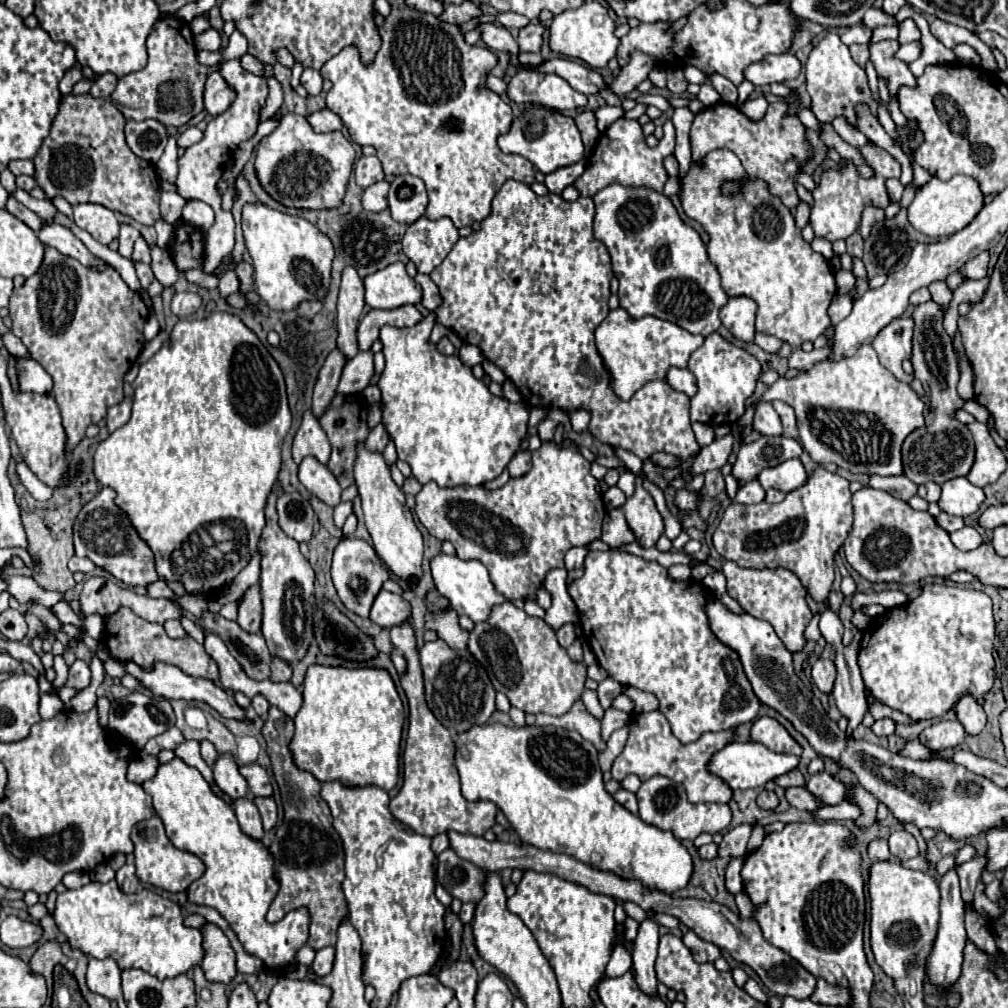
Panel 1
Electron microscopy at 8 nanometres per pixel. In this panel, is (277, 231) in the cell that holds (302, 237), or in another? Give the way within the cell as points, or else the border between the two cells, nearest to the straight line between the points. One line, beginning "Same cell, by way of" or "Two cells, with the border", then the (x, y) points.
Same cell, by way of (290, 233)

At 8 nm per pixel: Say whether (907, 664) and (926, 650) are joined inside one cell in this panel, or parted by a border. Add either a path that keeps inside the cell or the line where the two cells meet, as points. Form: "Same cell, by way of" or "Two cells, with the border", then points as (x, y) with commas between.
Same cell, by way of (915, 654)

